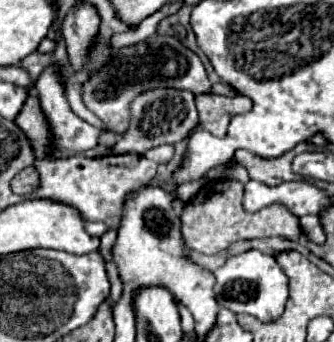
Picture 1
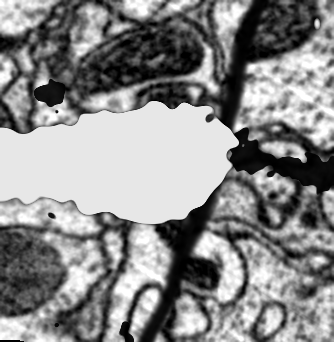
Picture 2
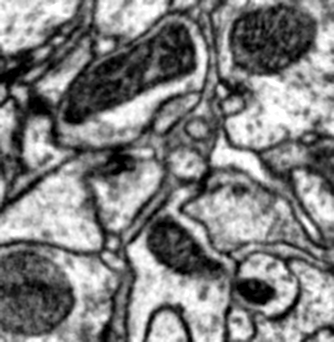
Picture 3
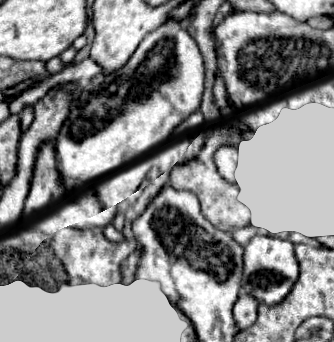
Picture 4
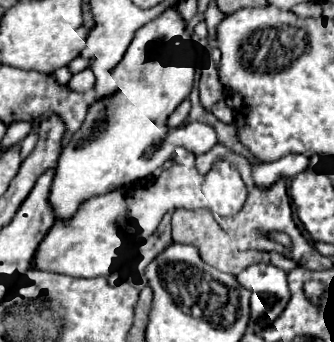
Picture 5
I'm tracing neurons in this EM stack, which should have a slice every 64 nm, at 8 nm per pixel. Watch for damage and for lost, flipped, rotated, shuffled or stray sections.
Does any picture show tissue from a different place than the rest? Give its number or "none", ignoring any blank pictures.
none

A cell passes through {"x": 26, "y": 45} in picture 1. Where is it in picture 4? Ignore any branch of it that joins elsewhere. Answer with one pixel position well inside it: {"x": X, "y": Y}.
{"x": 33, "y": 28}

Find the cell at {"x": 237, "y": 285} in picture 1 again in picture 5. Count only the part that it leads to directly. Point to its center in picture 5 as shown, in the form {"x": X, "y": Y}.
{"x": 265, "y": 295}

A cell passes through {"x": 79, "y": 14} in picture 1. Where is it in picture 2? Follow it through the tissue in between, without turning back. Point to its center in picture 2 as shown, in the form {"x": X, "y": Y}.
{"x": 91, "y": 18}

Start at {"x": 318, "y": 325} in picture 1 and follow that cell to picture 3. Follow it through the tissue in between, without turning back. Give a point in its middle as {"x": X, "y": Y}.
{"x": 323, "y": 341}

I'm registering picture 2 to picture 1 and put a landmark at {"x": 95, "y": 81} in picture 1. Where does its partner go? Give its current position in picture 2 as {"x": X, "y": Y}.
{"x": 97, "y": 65}

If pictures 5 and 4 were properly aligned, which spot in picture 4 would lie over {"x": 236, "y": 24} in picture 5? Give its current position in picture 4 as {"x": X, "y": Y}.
{"x": 246, "y": 30}

